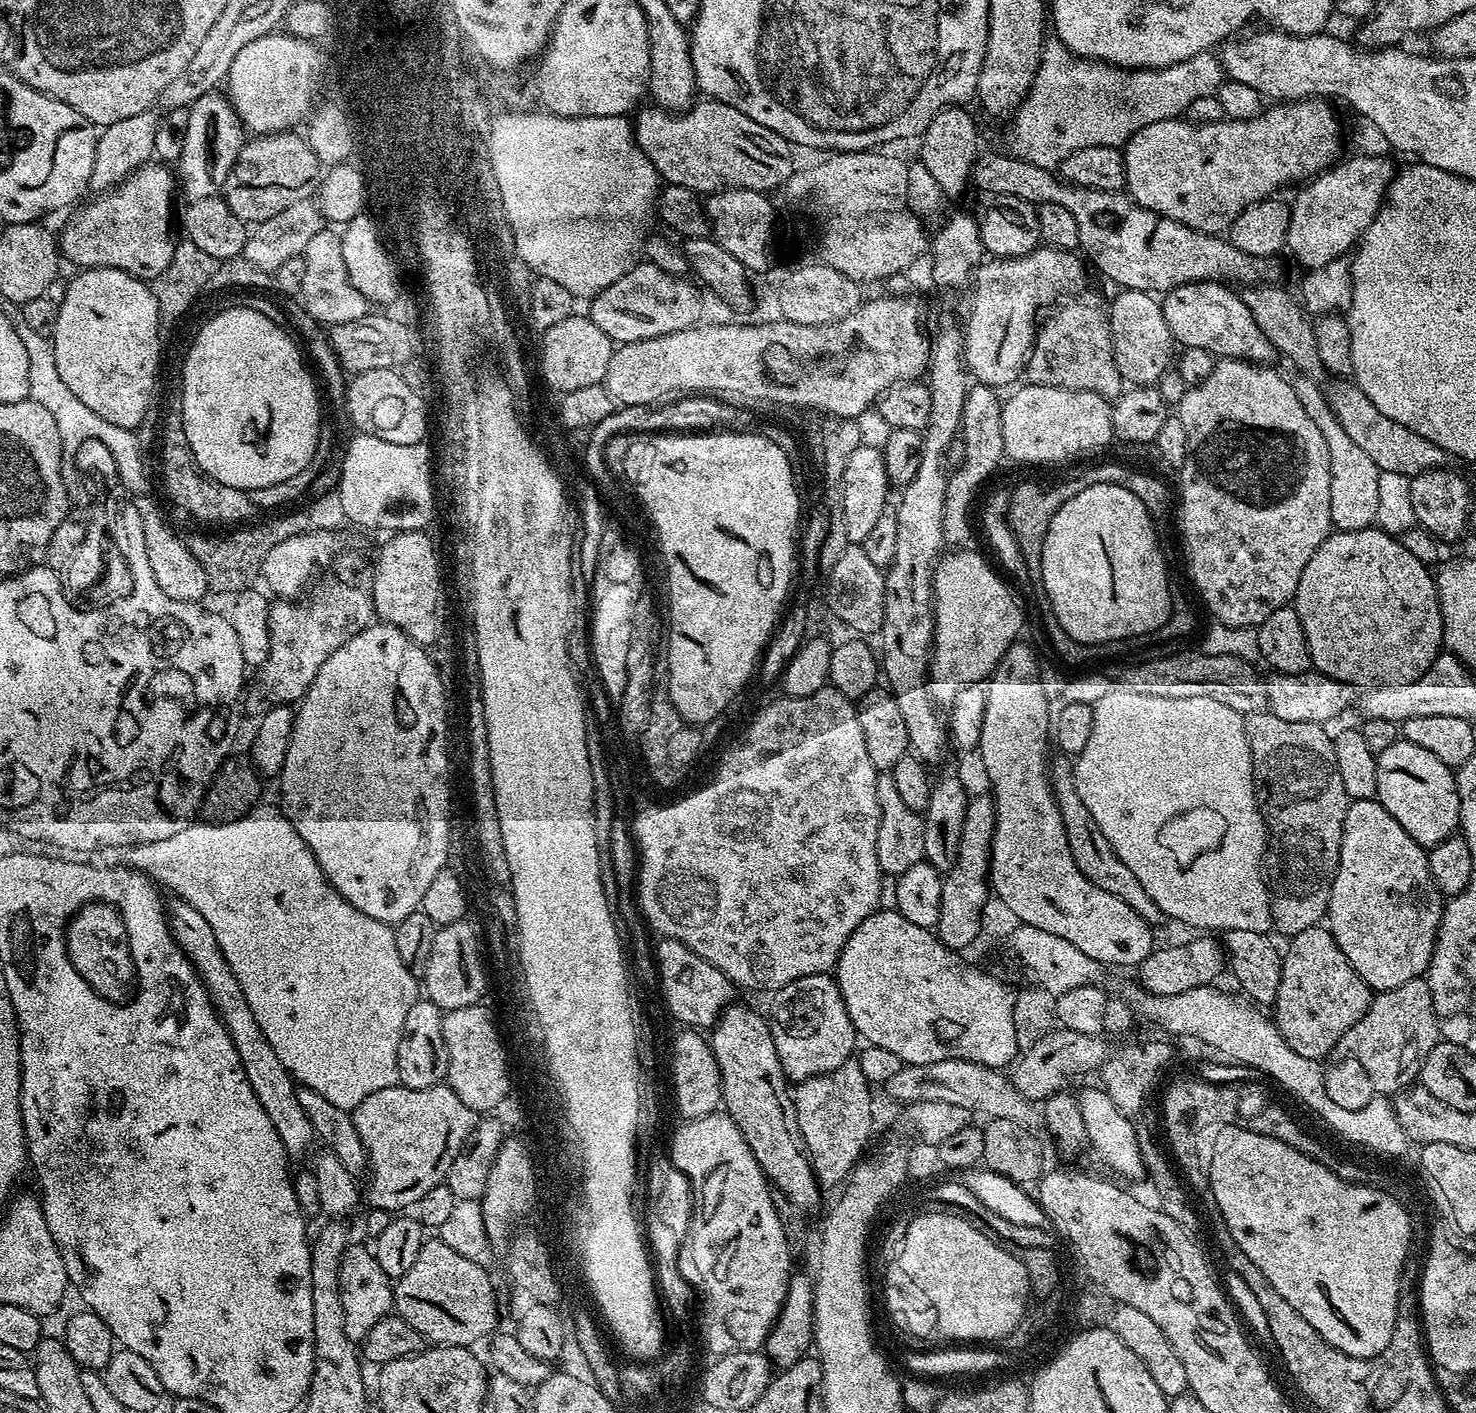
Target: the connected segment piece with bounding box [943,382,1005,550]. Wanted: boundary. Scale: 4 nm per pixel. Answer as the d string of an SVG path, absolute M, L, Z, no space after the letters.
M975 383L968 391L967 400L963 406L963 418L961 420L960 439L965 445L965 453L963 458L955 467L956 472L952 472L949 475L947 488L946 488L946 501L943 506L943 532L945 543L956 550L964 550L971 547L972 542L972 524L974 528L974 522L970 520L970 508L980 490L985 484L986 480L995 472L996 468L1000 464L1000 460L1003 461L1004 455L1004 443L1002 442L1002 418L1001 410L1003 403L999 393L987 385L981 383Z

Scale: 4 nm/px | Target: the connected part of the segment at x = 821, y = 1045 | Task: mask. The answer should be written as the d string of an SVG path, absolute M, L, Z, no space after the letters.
M831 975L807 976L790 982L777 988L771 1000L772 1037L782 1062L782 1070L789 1081L809 1080L833 1072L838 1070L838 1066L853 1059L857 1051L858 1033L852 1024L840 987Z

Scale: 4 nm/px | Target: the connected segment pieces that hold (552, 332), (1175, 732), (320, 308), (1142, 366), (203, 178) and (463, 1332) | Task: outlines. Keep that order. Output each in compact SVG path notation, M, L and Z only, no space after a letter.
M570 315L547 328L539 339L538 368L540 364L540 372L544 375L545 382L556 391L556 394L579 390L603 381L610 366L614 341L602 334L602 330L598 330L598 326L594 326L594 322L589 320L587 315Z
M1113 690L1102 702L1094 706L1094 730L1090 734L1090 742L1086 750L1074 760L1074 775L1078 798L1090 810L1094 822L1098 822L1098 830L1106 834L1106 842L1114 846L1114 854L1130 866L1130 870L1142 882L1146 894L1158 902L1158 906L1170 918L1178 918L1186 922L1193 930L1213 928L1216 934L1230 930L1254 930L1267 933L1273 927L1272 898L1260 888L1258 877L1254 875L1254 861L1260 860L1260 843L1264 813L1256 791L1256 777L1252 774L1254 744L1248 741L1250 732L1244 728L1245 717L1222 702L1214 702L1214 698L1150 698L1150 694L1134 694L1127 690Z
M321 230L306 242L302 257L305 262L299 295L306 311L321 326L331 326L338 322L352 322L354 318L369 315L370 304L350 282L346 274L346 262L342 262L339 235L334 231Z
M1137 288L1117 291L1108 312L1112 331L1112 357L1118 366L1120 376L1132 386L1159 385L1162 374L1174 364L1174 341L1170 326L1166 326L1164 305L1151 292L1139 292Z
M217 90L202 94L192 107L188 109L188 125L184 128L184 135L180 146L178 165L178 188L185 192L188 200L197 200L207 196L217 195L223 189L226 178L238 158L238 154L243 150L246 143L246 129L240 123L240 115L236 113L232 106L231 99L223 91Z
M438 1238L425 1239L422 1250L418 1250L418 1259L414 1266L406 1270L394 1284L394 1312L421 1333L425 1341L436 1346L458 1346L467 1348L476 1346L476 1343L485 1336L491 1337L496 1328L496 1288L488 1277L480 1260L462 1258L455 1250L450 1250L446 1242Z

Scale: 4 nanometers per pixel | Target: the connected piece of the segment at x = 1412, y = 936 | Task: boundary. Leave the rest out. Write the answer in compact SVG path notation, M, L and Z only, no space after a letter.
M1353 799L1342 826L1342 850L1326 917L1326 927L1338 942L1342 954L1346 954L1350 966L1354 966L1356 973L1376 992L1385 992L1402 986L1402 982L1421 979L1432 961L1442 913L1444 904L1430 874L1425 845L1414 842L1414 838L1402 830L1398 818L1382 807L1379 800Z

